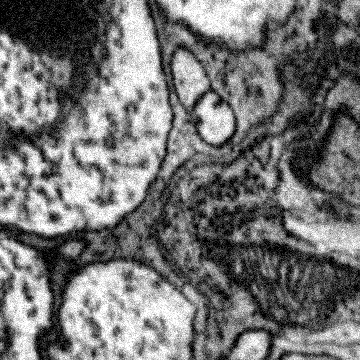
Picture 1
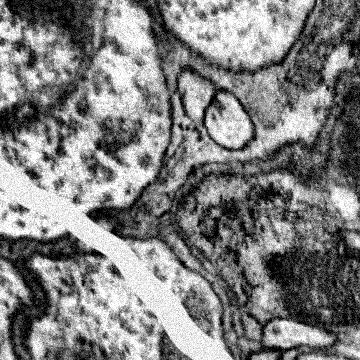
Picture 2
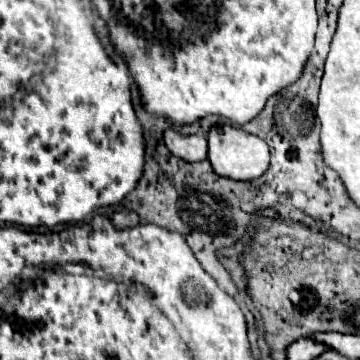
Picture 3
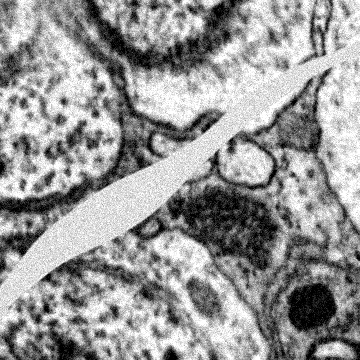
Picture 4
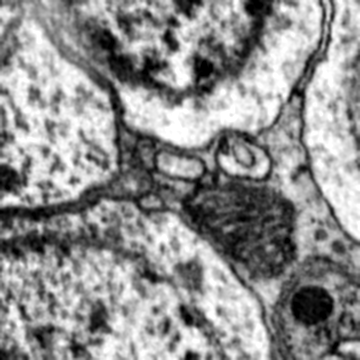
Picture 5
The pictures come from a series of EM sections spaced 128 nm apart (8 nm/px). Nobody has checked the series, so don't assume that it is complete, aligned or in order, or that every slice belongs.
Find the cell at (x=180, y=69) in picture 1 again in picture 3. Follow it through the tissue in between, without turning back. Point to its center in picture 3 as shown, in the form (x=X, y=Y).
(x=189, y=148)

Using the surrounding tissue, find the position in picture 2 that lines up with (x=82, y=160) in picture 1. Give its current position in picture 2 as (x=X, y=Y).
(x=91, y=149)

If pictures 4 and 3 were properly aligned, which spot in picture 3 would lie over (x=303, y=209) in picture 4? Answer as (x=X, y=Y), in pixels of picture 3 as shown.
(x=298, y=202)

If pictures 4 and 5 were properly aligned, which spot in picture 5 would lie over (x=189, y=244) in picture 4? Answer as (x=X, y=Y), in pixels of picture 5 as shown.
(x=182, y=234)

